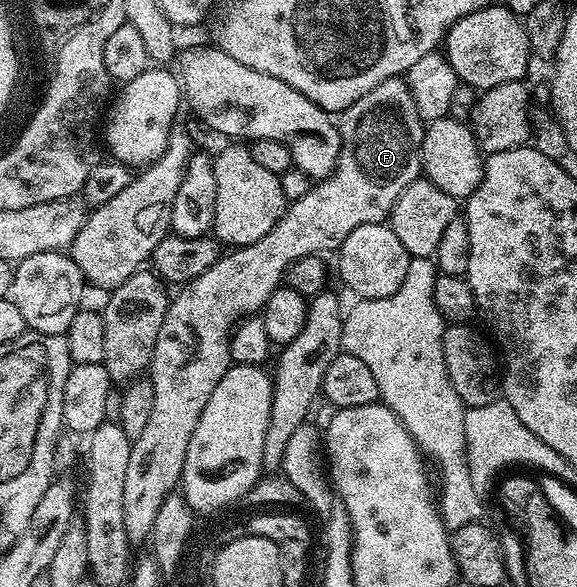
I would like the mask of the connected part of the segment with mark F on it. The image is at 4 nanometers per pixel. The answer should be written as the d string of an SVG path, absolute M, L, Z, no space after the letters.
M405 78L385 79L376 85L376 89L364 93L360 101L341 112L338 132L342 138L342 148L332 174L315 182L310 191L304 193L304 197L293 200L278 224L264 237L260 237L260 241L247 247L227 250L210 269L186 283L179 290L182 292L169 300L148 368L154 394L152 417L148 417L144 433L131 442L128 470L124 472L122 513L131 540L142 539L145 535L147 538L153 532L160 505L164 505L166 498L181 484L188 441L192 441L192 433L196 433L200 413L204 413L204 405L208 405L212 389L220 385L220 377L224 377L224 373L232 366L230 336L235 328L247 317L261 312L268 297L272 297L277 287L283 286L284 276L295 261L300 257L322 255L326 251L337 252L344 237L348 237L352 229L383 222L396 205L400 193L404 193L404 189L408 189L408 185L412 185L412 181L422 175L422 142L426 123L420 117L414 94Z

